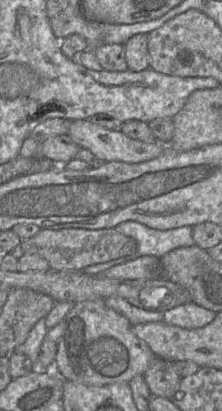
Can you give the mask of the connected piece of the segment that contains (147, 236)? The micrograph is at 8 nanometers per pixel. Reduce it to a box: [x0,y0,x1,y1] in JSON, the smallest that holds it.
[83,221,195,275]

